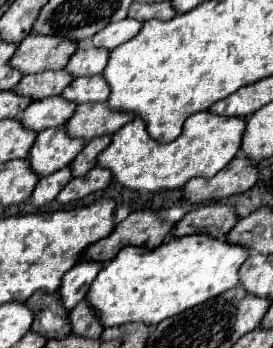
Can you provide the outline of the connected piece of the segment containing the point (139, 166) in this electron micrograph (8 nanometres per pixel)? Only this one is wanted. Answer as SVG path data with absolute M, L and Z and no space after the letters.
M212 112L192 114L186 120L180 138L168 144L150 138L144 122L136 118L126 126L122 126L112 136L112 144L98 156L98 164L112 170L114 180L120 182L122 186L130 190L146 190L146 192L182 188L194 176L212 178L236 156L246 128L246 118L240 116L230 116L226 120L224 118L226 116L216 116Z

